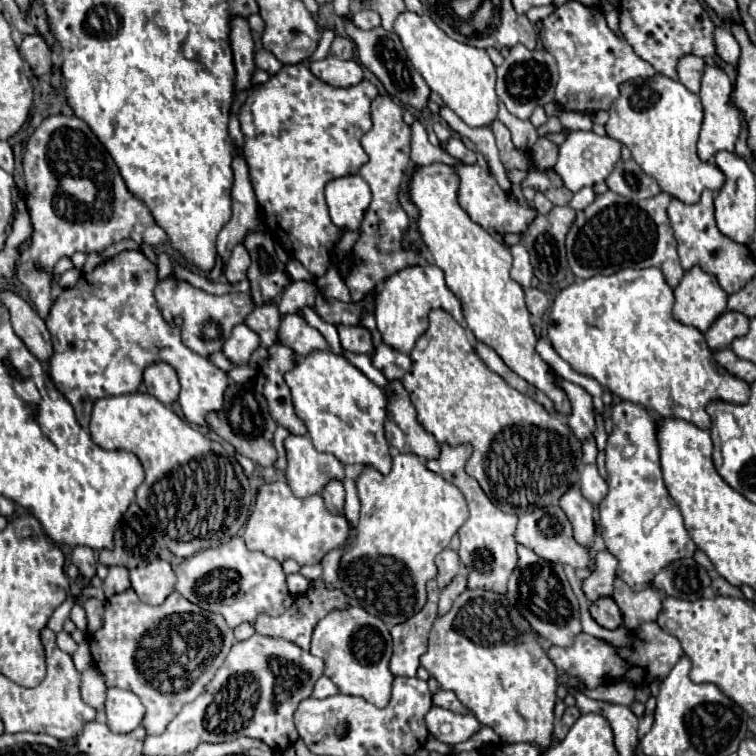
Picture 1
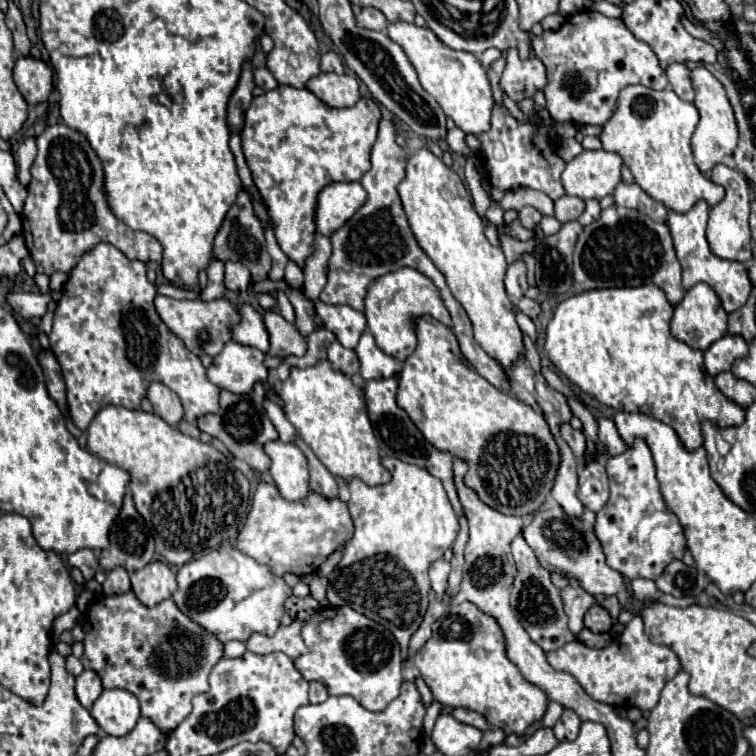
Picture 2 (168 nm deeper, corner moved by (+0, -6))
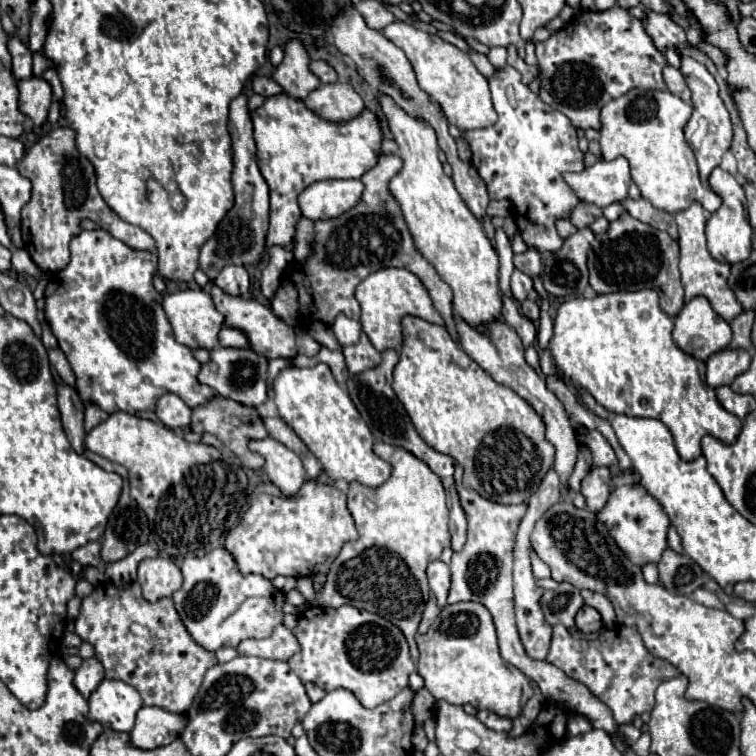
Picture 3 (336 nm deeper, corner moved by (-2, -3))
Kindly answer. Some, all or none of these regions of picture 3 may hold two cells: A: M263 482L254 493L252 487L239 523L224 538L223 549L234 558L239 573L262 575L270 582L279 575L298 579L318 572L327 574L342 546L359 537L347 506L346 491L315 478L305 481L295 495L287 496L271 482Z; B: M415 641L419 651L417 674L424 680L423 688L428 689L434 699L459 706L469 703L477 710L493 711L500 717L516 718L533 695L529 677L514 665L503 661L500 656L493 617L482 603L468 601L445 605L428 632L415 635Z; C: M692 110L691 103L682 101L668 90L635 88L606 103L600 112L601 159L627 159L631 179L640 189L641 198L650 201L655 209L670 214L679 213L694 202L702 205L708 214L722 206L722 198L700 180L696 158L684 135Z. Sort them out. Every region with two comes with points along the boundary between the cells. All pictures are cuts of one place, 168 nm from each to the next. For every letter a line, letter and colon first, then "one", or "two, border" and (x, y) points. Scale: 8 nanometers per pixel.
A: one
B: one
C: one

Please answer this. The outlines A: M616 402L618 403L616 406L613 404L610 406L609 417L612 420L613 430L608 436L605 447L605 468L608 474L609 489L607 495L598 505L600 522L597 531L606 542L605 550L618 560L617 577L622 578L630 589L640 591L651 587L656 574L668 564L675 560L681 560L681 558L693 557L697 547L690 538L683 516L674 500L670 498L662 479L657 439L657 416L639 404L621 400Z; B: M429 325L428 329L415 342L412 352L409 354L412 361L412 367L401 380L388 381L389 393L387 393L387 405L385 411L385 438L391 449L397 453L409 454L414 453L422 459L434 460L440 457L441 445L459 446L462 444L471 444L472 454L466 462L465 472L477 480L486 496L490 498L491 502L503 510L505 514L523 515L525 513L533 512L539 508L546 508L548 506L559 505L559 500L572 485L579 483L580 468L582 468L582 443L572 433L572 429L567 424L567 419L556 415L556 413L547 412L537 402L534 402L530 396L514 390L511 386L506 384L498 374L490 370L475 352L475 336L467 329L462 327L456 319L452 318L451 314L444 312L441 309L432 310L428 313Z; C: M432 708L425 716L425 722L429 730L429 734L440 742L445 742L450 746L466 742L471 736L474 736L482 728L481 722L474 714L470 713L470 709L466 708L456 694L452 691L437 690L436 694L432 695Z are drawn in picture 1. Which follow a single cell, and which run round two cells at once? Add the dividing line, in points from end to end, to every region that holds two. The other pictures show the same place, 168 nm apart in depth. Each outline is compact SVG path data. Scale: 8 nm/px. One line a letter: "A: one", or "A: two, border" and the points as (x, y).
A: one
B: two, border (401, 380), (403, 388), (408, 393), (410, 403), (415, 409), (415, 418), (440, 445)
C: two, border (432, 705), (439, 705), (454, 713), (469, 713)

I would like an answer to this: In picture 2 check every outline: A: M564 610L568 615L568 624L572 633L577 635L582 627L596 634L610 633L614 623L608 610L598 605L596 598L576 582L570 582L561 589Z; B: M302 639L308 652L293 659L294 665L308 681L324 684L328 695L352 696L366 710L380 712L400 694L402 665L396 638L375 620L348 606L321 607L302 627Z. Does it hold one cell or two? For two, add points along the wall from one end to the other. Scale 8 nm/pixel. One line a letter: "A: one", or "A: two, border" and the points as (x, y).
A: two, border (597, 603), (583, 615), (583, 626)
B: one

